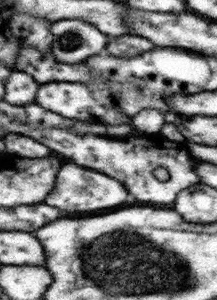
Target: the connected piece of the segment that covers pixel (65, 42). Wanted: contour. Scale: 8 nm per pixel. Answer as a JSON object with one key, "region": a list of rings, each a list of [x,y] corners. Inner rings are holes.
{"region":[[[57,20],[50,24],[50,30],[56,36],[56,58],[66,64],[104,53],[108,44],[108,36],[85,20]]]}

